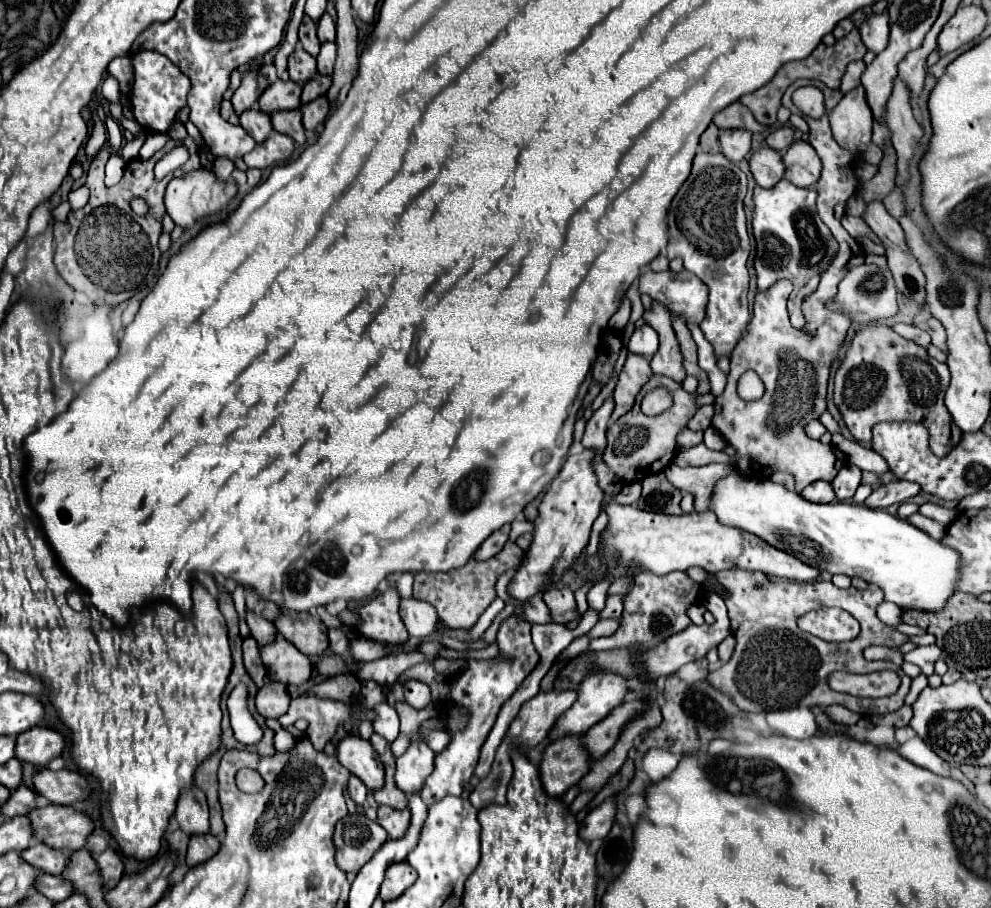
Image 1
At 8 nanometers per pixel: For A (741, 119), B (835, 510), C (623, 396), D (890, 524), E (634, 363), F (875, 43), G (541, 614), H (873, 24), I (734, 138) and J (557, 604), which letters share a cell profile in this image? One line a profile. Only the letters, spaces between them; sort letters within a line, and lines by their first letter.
A
B D
C E
F H
G
I
J

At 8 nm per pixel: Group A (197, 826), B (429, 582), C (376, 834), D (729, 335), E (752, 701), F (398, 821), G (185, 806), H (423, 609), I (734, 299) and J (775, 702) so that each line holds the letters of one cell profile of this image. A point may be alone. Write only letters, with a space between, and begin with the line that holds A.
A G
B
C
D I
E J
F
H

